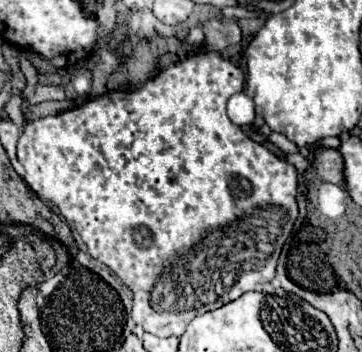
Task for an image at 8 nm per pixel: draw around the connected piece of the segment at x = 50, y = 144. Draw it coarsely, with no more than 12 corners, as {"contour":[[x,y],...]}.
{"contour":[[236,20],[18,160],[156,336],[260,292],[295,167],[226,116]]}

